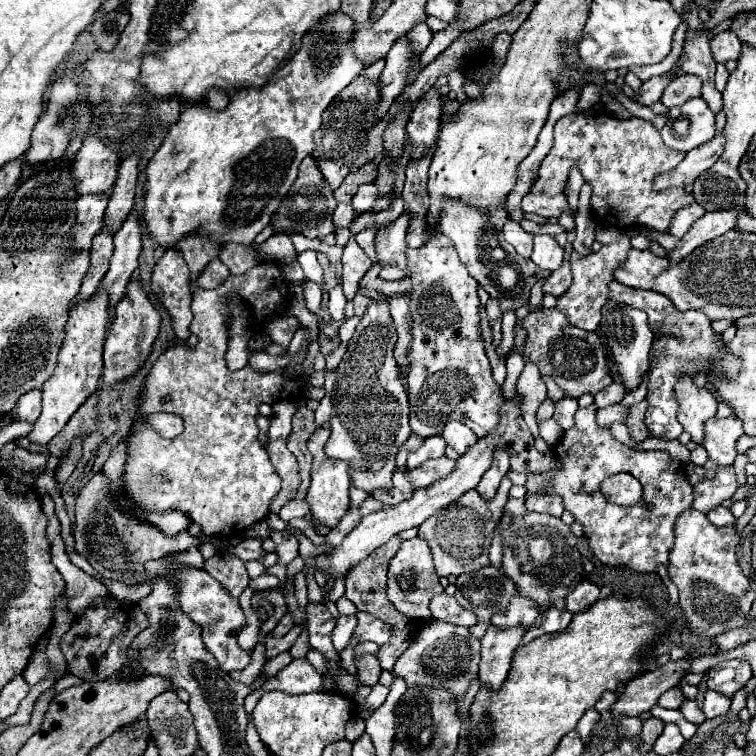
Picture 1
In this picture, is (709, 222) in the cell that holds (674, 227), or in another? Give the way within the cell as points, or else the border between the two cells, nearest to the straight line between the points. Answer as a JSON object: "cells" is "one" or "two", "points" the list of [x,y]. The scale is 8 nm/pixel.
{"cells":"two","points":[[679,238],[682,238],[687,233],[687,230],[706,211]]}

